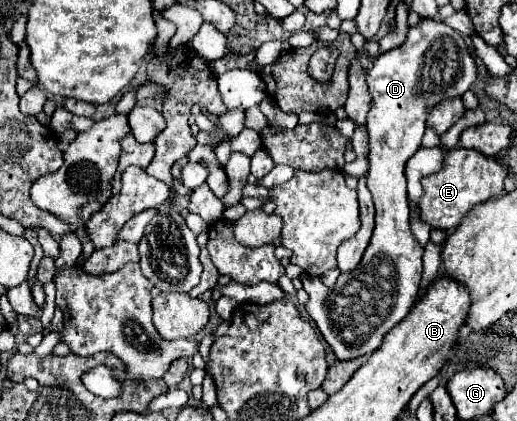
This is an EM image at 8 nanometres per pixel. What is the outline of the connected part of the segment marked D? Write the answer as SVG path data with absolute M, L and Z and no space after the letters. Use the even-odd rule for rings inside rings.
M422 19L416 27L410 27L404 45L382 53L368 71L372 109L368 113L370 171L366 185L376 207L374 235L360 265L352 273L340 275L332 291L326 291L318 277L302 277L302 285L310 295L306 311L342 361L376 351L384 335L410 313L418 299L424 249L414 239L408 223L404 165L420 149L432 105L448 95L466 93L476 81L476 73L476 61L464 37L444 21L434 19Z

